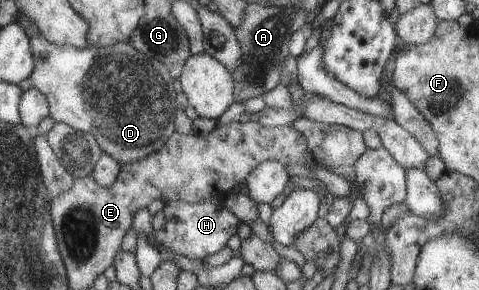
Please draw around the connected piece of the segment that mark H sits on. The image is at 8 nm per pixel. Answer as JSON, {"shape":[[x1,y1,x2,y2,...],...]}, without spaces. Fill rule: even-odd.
{"shape":[[201,199,196,203,183,202,182,200,166,201,161,209,164,213,164,224,160,230,154,231,152,238,154,244,162,246,162,250,170,250,184,258,203,259,213,255,226,246,230,236,236,233,239,221,222,205,222,199]]}

